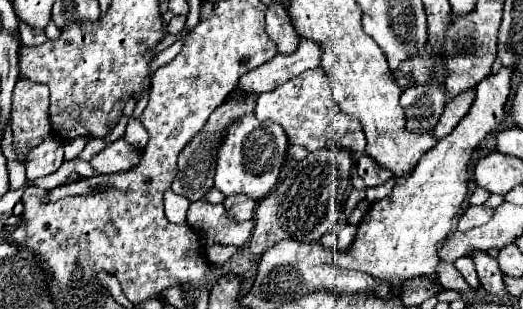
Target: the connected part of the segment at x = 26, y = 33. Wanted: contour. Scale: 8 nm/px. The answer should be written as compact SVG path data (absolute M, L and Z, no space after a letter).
M23 21L19 23L19 33L21 33L21 43L29 45L29 47L37 47L43 43L43 39L47 39L43 31L35 31L29 25L25 25Z

